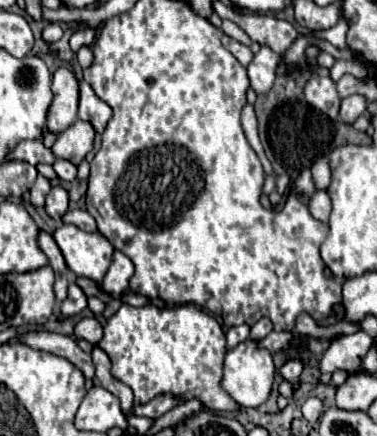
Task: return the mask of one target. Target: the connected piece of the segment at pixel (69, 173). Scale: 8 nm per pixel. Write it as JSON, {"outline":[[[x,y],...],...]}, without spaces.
{"outline":[[[56,159],[52,167],[54,167],[54,173],[58,175],[58,179],[62,179],[62,181],[74,181],[76,179],[76,167],[70,161]]]}

